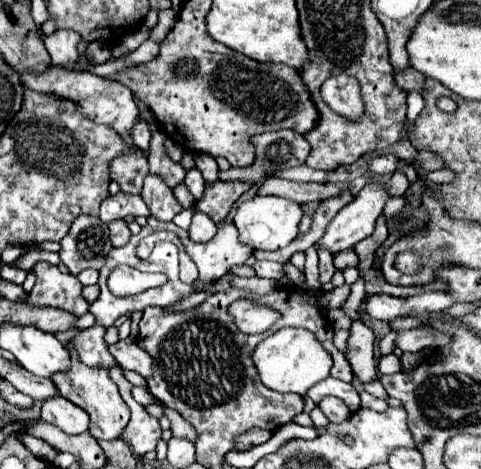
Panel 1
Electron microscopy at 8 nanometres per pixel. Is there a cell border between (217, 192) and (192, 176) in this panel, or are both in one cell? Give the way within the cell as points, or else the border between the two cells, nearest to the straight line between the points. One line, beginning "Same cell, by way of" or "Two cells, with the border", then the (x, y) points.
Two cells, with the border (195, 200), (202, 200), (202, 197), (204, 196), (205, 186), (207, 184)

